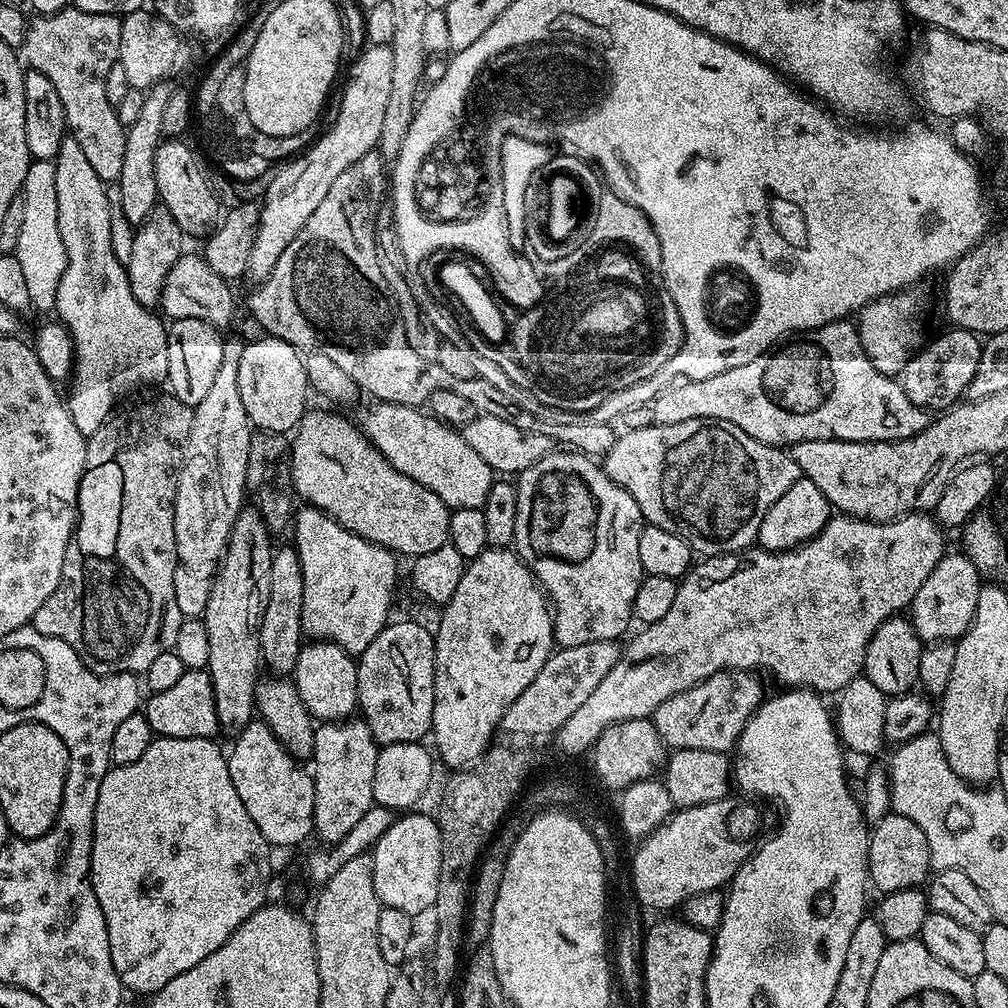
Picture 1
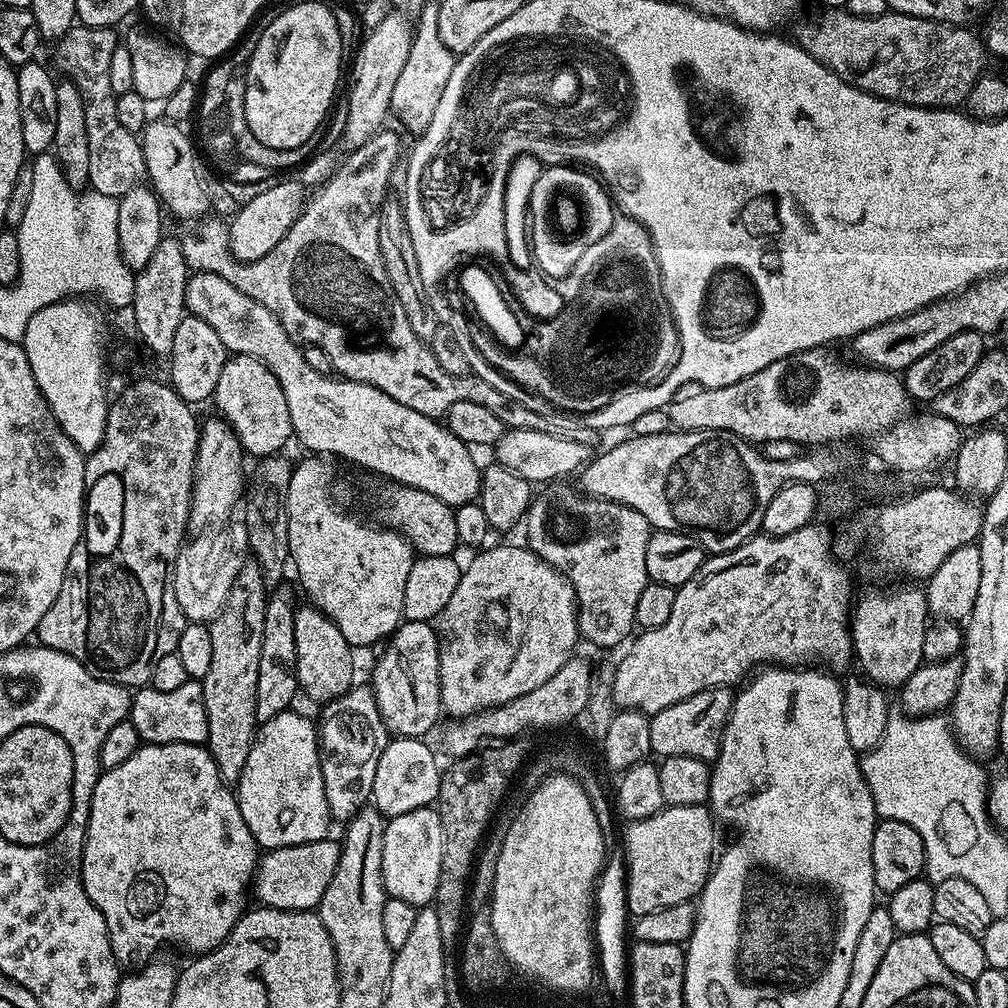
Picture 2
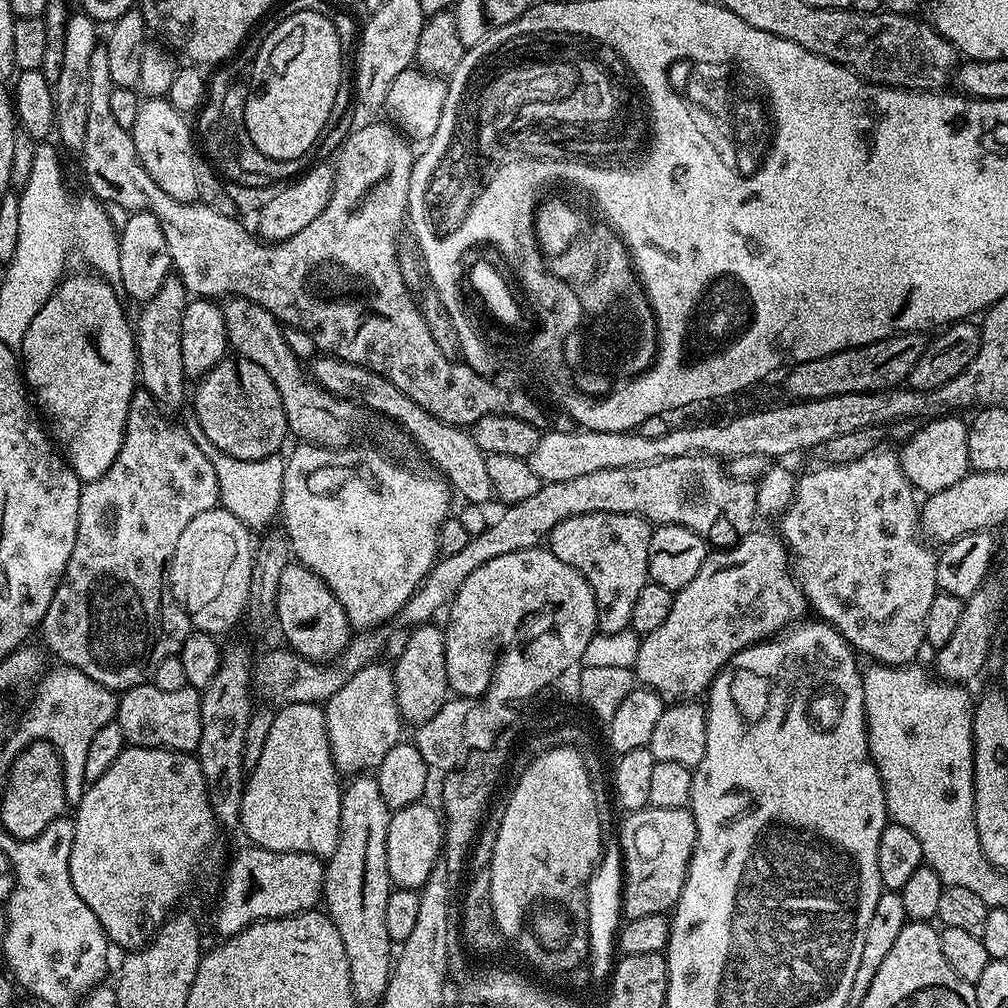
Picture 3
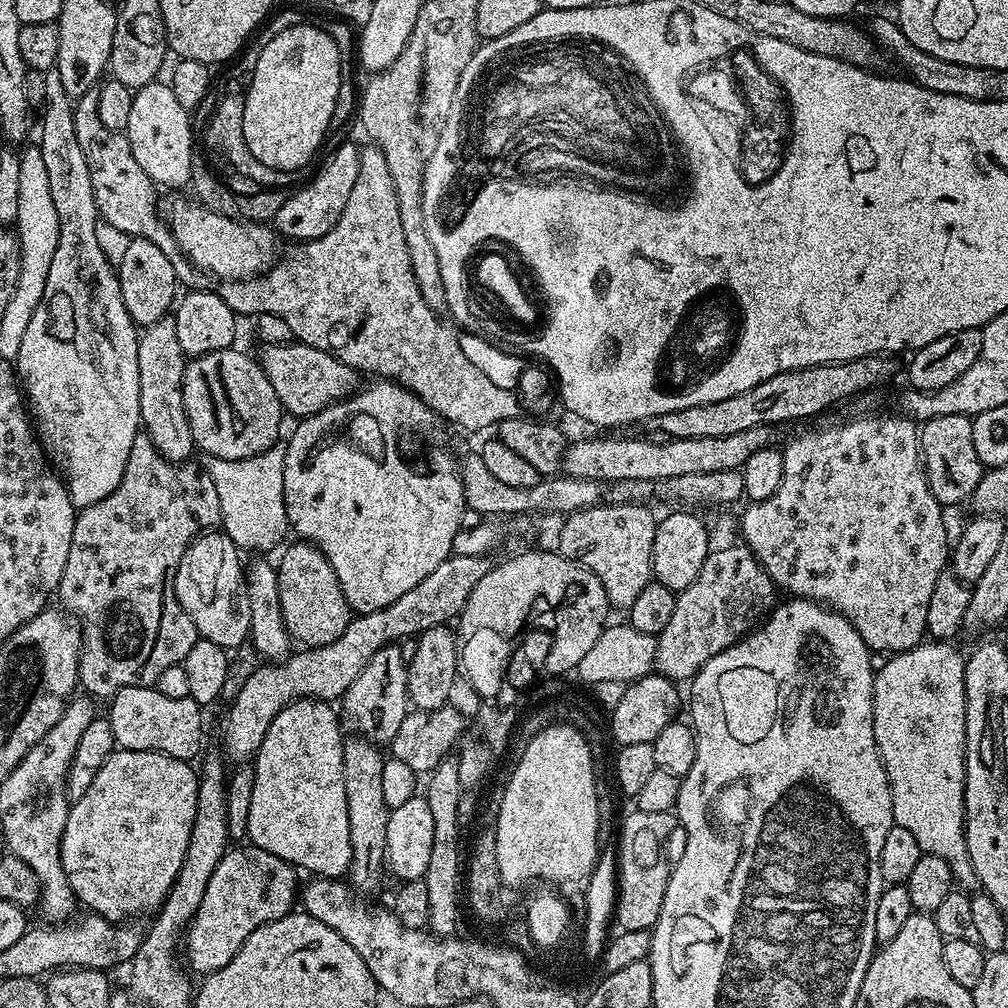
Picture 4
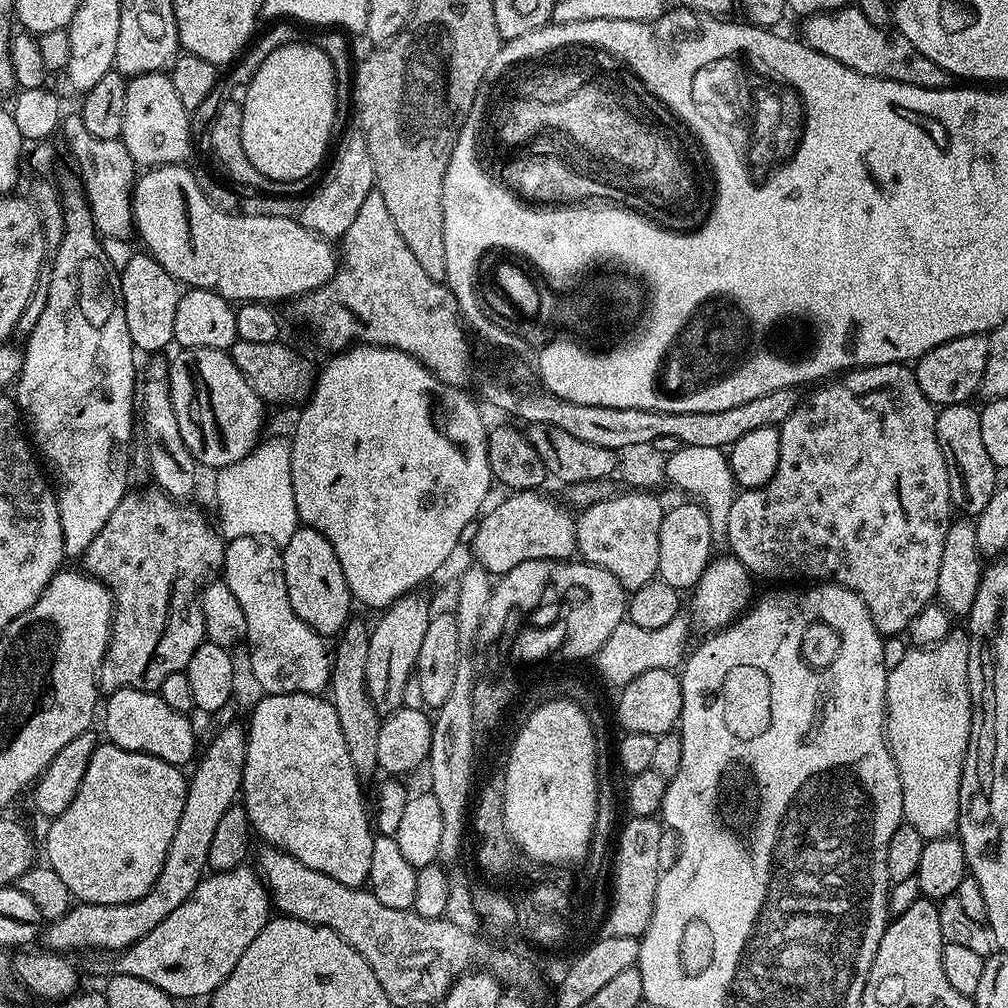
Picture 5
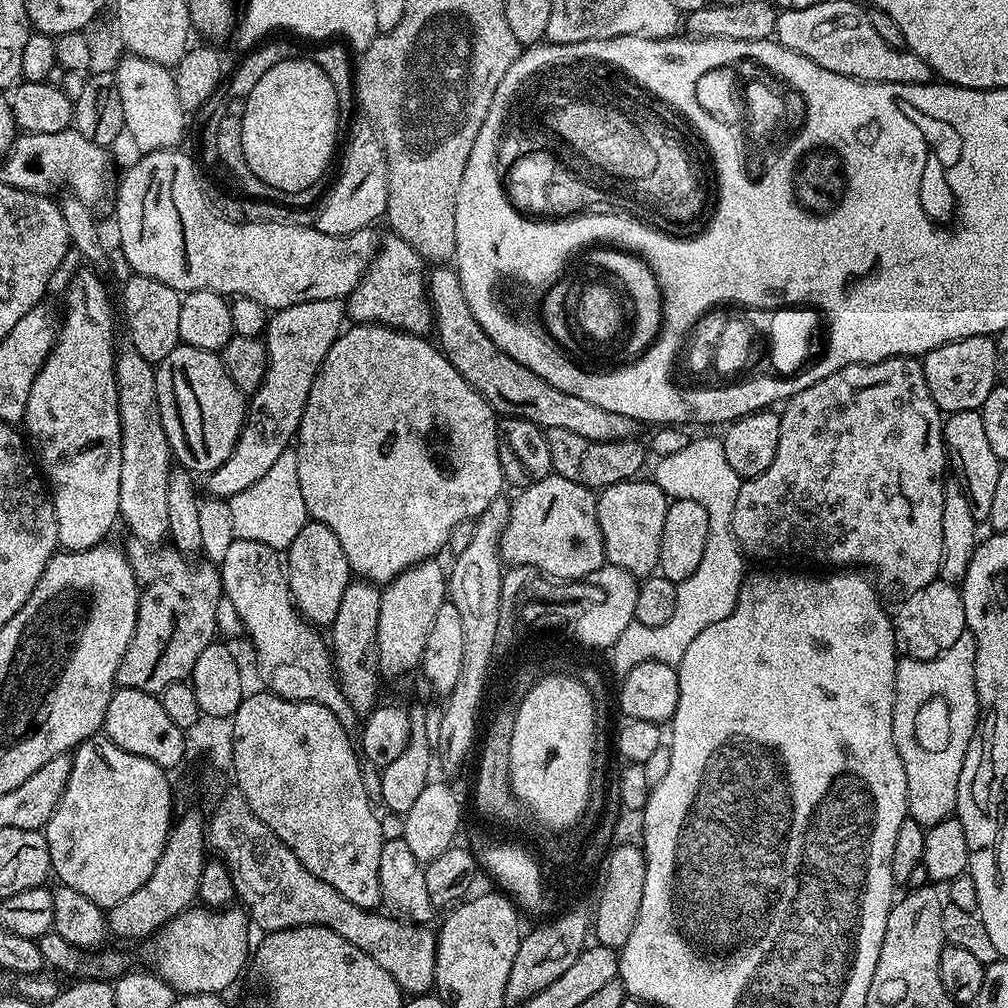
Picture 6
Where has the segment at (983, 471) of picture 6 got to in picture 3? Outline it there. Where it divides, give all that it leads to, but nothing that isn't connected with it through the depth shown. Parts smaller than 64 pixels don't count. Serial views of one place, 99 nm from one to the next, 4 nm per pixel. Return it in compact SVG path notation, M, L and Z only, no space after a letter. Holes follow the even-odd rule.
M944 414L939 418L929 419L929 424L921 423L917 427L916 433L909 440L903 441L902 447L899 449L900 469L906 474L906 478L912 483L913 489L920 494L931 494L938 490L946 490L948 486L954 486L958 482L962 482L962 478L968 475L970 469L970 450L968 449L968 424L965 423L959 415Z

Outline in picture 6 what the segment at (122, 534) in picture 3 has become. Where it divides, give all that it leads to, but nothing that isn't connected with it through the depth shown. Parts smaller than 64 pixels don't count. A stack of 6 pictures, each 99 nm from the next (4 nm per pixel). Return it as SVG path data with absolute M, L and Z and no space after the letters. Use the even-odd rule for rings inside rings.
M135 538L129 541L126 555L141 587L140 609L136 615L134 638L116 671L116 683L121 688L159 694L166 686L187 681L202 650L217 639L216 615L222 608L220 569L215 563L192 564L196 562L173 546L149 546Z

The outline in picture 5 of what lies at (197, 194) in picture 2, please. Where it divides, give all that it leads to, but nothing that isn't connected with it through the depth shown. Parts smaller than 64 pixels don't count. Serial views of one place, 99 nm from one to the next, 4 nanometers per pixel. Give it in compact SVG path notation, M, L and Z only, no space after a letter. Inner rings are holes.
M163 72L142 74L128 80L126 86L126 115L122 118L122 134L130 158L145 169L157 168L160 164L184 164L188 147L192 144L192 128L188 125L190 113L182 106L174 91L171 75Z

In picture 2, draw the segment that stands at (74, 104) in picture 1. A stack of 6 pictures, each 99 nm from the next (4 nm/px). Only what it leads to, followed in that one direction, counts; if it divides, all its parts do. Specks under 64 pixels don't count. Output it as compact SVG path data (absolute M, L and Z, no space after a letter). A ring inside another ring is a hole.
M74 26L55 48L56 60L64 71L63 75L75 84L85 103L86 142L90 146L88 184L93 192L119 198L145 179L146 162L141 137L125 130L118 123L118 114L114 111L117 94L110 86L110 58L114 58L114 50L118 47L116 31L115 27Z

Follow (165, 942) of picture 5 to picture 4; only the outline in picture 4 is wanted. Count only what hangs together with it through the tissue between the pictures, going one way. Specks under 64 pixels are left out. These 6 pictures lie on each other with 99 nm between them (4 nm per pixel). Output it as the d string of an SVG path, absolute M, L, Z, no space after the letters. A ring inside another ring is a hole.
M244 846L229 847L222 862L214 866L214 874L210 874L210 882L206 882L206 894L202 894L202 902L188 924L186 964L193 973L222 970L258 926L288 915L295 905L292 903L295 900L297 903L297 869L274 854L266 854L261 848L240 847Z

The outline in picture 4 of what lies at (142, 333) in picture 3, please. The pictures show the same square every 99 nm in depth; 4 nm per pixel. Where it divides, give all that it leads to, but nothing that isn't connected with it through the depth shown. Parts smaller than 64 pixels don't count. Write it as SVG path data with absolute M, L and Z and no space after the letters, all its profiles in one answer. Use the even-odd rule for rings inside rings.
M169 314L158 322L147 325L138 336L138 406L143 435L154 442L158 454L172 464L183 464L193 459L192 452L197 451L194 434L190 430L190 422L186 418L186 406L182 386L184 385L184 366L186 357L176 333L176 317Z

